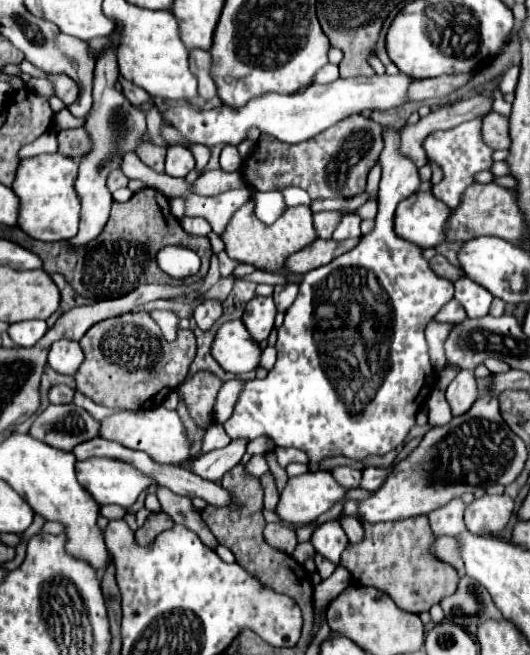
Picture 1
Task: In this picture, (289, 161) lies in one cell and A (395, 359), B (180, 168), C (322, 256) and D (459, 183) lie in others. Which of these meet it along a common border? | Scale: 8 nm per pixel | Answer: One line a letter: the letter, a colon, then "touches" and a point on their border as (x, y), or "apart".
A: touches (383, 145)
B: apart
C: apart
D: apart

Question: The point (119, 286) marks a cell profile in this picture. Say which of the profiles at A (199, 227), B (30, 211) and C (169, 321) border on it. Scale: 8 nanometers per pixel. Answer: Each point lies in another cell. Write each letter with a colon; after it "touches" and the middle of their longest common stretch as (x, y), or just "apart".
A: touches (190, 232)
B: touches (28, 234)
C: apart

